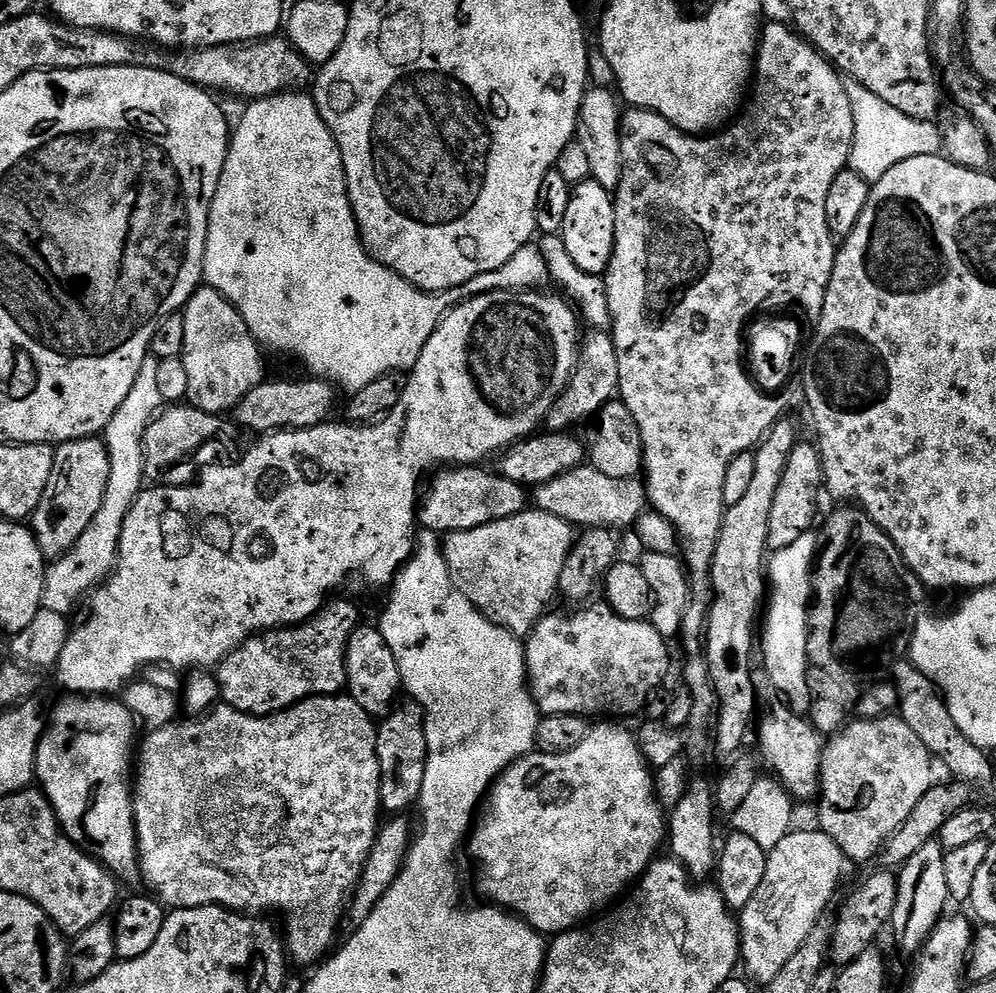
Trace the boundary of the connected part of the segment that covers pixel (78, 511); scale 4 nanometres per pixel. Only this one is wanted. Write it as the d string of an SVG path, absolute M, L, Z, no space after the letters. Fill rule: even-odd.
M103 439L71 440L56 448L50 482L46 482L40 505L30 517L32 533L44 557L59 558L70 552L102 507L109 479L110 454Z

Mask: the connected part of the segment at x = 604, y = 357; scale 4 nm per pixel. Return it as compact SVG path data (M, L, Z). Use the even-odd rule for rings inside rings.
M585 331L580 342L580 357L576 359L576 368L572 371L568 390L557 398L556 405L548 411L547 431L567 432L575 429L575 424L587 416L593 417L605 404L611 402L617 395L619 387L618 354L611 335L607 331Z

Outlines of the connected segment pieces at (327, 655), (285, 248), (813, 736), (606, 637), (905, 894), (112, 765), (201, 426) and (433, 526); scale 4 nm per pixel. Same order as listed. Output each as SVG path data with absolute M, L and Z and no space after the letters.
M329 599L324 607L311 616L310 619L304 621L303 624L297 624L290 628L273 628L266 632L261 632L252 636L242 646L238 646L225 660L215 669L214 675L216 678L216 685L220 687L219 699L223 703L228 704L234 710L245 712L251 716L271 716L274 712L281 712L287 708L293 708L298 702L302 702L308 696L338 696L347 689L348 675L346 674L346 652L350 638L354 634L356 628L361 627L362 620L360 620L360 612L352 604L347 604L344 600Z
M293 90L291 92L277 92L275 96L264 96L261 100L253 100L247 105L249 108L240 116L240 121L235 121L234 127L230 132L228 142L228 153L226 154L226 162L222 166L222 178L218 182L218 190L212 199L212 207L210 209L210 231L206 238L206 250L204 251L204 280L207 287L218 290L228 301L238 310L238 314L242 314L242 318L246 322L246 326L250 330L250 334L256 340L256 343L263 346L265 349L273 348L276 352L293 352L306 367L309 368L313 377L327 380L331 382L341 393L351 394L362 390L362 386L370 386L370 382L374 382L374 378L382 378L391 372L407 373L418 362L418 358L422 354L422 346L426 346L426 342L430 342L430 334L434 334L434 330L440 321L452 311L455 305L461 304L469 296L481 296L487 292L522 292L525 290L540 290L549 283L549 274L546 266L546 261L542 258L542 252L537 248L535 243L522 246L522 250L518 250L518 254L514 254L514 258L510 258L510 262L506 262L506 266L498 266L498 270L490 270L486 274L478 274L478 278L470 278L470 282L466 282L461 288L452 288L449 292L424 292L420 288L415 288L410 282L406 282L406 278L402 278L397 272L391 272L386 266L382 266L382 262L378 262L372 256L369 256L368 251L364 248L364 244L360 241L360 231L356 225L354 218L354 210L352 203L348 197L348 183L346 182L346 174L342 166L342 154L338 150L338 142L334 142L334 134L330 134L330 130L326 126L326 122L322 122L322 114L318 114L318 106L312 101L311 95L304 90Z
M763 670L753 671L758 705L758 728L760 724L760 750L765 760L773 768L775 779L788 790L793 801L815 801L820 795L820 771L825 737L813 726L811 719L795 712L789 706L781 689Z
M599 602L589 603L587 606L580 606L577 612L572 612L569 616L545 615L540 621L535 632L527 637L524 644L524 664L528 668L528 691L532 694L532 701L536 703L544 716L553 716L554 714L574 714L585 718L600 716L596 718L624 718L620 716L632 716L635 712L643 713L647 706L648 699L658 692L659 684L663 682L664 675L668 672L668 648L669 641L665 640L662 634L648 620L631 620L622 618L613 608L608 607L607 603Z
M939 839L926 842L914 858L910 858L899 869L896 882L896 905L890 921L890 932L896 935L896 944L904 952L915 954L920 951L930 934L936 929L936 923L945 915L944 907L950 904L946 890L946 862L944 848Z
M77 695L69 704L60 704L56 708L56 713L50 716L50 730L45 731L42 741L42 776L44 772L44 784L42 783L42 791L47 796L48 801L52 803L52 808L56 812L56 817L65 834L71 838L76 845L94 859L99 860L109 872L117 877L136 876L138 872L138 853L136 850L136 819L134 818L134 810L132 809L132 792L130 791L130 764L128 768L128 755L133 755L134 744L132 748L132 739L136 736L137 721L134 719L132 712L127 706L116 698L108 696L85 696Z
M168 406L163 409L149 424L144 436L144 474L153 485L175 486L187 484L193 479L192 468L188 459L203 444L216 440L221 436L228 440L235 432L237 425L229 422L223 424L220 416L211 416L191 406Z
M444 466L431 477L432 485L427 485L418 504L418 524L420 528L428 528L437 534L461 532L462 530L478 530L478 526L486 526L495 520L510 518L514 514L525 511L530 496L523 484L510 482L510 478L487 472L484 466Z

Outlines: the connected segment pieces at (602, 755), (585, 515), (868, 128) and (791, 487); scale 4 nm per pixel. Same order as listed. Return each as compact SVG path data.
M620 722L597 724L600 724L597 728L596 725L589 727L586 742L582 742L582 746L578 746L574 750L569 752L533 750L528 755L515 760L488 789L488 794L482 801L482 807L475 817L471 833L466 840L466 852L469 852L480 863L480 888L488 895L485 897L493 904L505 910L511 910L541 934L566 932L569 928L583 925L589 918L595 917L601 910L607 909L625 889L635 885L636 881L644 875L649 864L657 859L659 852L656 851L659 850L660 844L662 848L666 840L666 812L656 798L654 772L644 761L637 733L633 729L631 732L630 729L623 728L620 725L623 723Z
M591 466L575 468L550 482L540 484L534 490L534 504L539 511L554 514L554 518L562 518L580 530L631 529L638 517L649 507L647 487L639 479L609 478L608 475L602 474L602 470Z
M849 83L850 110L854 110L854 142L852 143L851 171L862 174L870 182L878 181L886 170L894 170L906 158L938 156L942 152L942 132L930 120L915 120L902 110L894 110L890 102L882 102L878 94L870 94L866 86Z
M797 442L794 450L790 450L790 459L786 461L786 472L782 474L782 482L778 482L778 494L774 494L774 506L770 509L769 553L775 554L786 550L786 546L798 542L802 534L813 531L816 503L819 502L820 492L822 496L824 487L824 467L819 447L812 442L809 444Z

